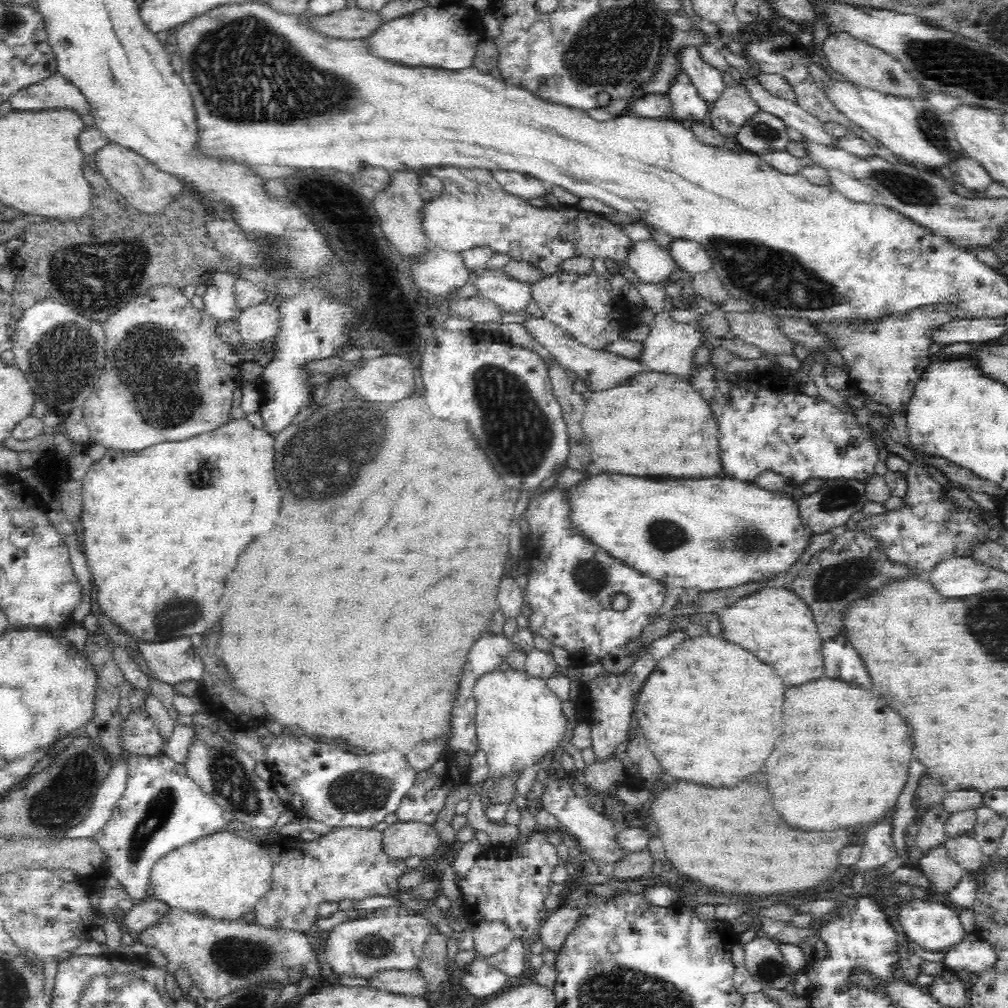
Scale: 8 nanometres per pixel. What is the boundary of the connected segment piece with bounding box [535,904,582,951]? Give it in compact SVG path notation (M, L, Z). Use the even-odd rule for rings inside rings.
M563 904L551 912L540 926L535 938L540 938L540 941L544 942L544 948L558 951L566 942L568 934L574 932L574 928L578 928L580 922L582 911Z

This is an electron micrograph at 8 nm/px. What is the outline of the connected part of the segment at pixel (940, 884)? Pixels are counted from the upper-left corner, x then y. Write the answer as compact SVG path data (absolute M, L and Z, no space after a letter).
M943 844L932 848L919 860L919 869L930 882L932 896L945 901L946 894L950 894L965 876L966 871L949 857Z

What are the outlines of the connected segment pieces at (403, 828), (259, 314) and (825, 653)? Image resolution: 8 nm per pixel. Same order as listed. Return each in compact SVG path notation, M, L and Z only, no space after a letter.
M396 822L383 831L382 846L388 855L405 859L420 856L422 859L434 856L445 849L434 824L423 822Z
M266 300L245 308L238 316L241 340L248 344L272 340L278 330L276 319L277 310L272 301Z
M836 636L823 641L822 656L825 676L854 683L864 690L872 690L872 680L866 672L864 661L848 639Z

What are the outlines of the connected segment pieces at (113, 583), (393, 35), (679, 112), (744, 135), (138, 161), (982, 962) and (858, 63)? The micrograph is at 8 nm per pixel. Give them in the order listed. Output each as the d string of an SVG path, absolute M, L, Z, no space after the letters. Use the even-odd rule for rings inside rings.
M244 416L238 417L238 420L230 419L222 426L216 427L216 430L192 438L159 442L156 443L156 446L149 446L144 450L107 449L101 460L92 463L88 472L81 479L84 556L96 586L99 608L102 614L108 616L120 630L126 629L132 637L146 641L166 642L181 636L191 637L193 634L202 634L206 628L210 628L222 616L222 612L224 612L222 590L224 590L224 578L226 578L228 570L234 570L238 554L258 534L266 534L274 528L278 514L280 514L282 494L280 494L276 478L274 478L274 438L275 435L266 429L254 427Z
M456 1L454 3L446 4L445 6L426 6L426 8L422 8L422 10L418 10L416 12L410 13L409 15L401 16L400 18L392 19L391 21L385 22L370 36L366 41L370 43L370 51L376 55L380 55L380 57L384 57L386 59L390 59L390 61L394 61L396 63L402 63L402 65L406 65L407 67L430 67L430 68L441 68L446 70L462 70L468 67L471 67L474 62L474 58L476 56L476 50L478 50L478 44L482 42L482 40L486 37L484 28L481 22L480 17L477 16L475 10L472 7L467 6L466 4L461 3L460 1Z
M682 70L676 75L667 96L676 120L687 124L692 121L702 122L708 114L707 102L702 100L689 75Z
M760 110L741 126L736 138L741 148L760 156L772 149L786 151L791 141L786 123L776 115Z
M114 142L100 148L95 152L94 166L101 176L118 194L121 194L128 204L136 210L147 215L157 215L165 206L174 202L183 191L182 183L162 170L158 170L151 162L136 154L128 147L120 146Z
M971 932L944 951L942 963L947 970L968 970L974 976L988 970L996 962L996 957L989 942L980 939L976 932Z
M846 33L828 34L821 46L824 52L823 56L827 60L826 67L834 75L895 97L916 99L922 97L924 93L923 86L908 74L899 60L886 54L883 50L848 36Z

